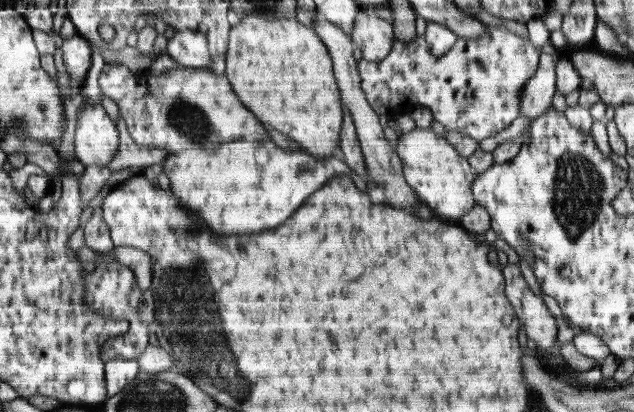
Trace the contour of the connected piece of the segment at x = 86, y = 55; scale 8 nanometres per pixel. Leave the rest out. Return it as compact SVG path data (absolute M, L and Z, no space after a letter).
M80 34L63 40L63 60L67 73L73 77L84 77L92 63L92 47L90 40Z

